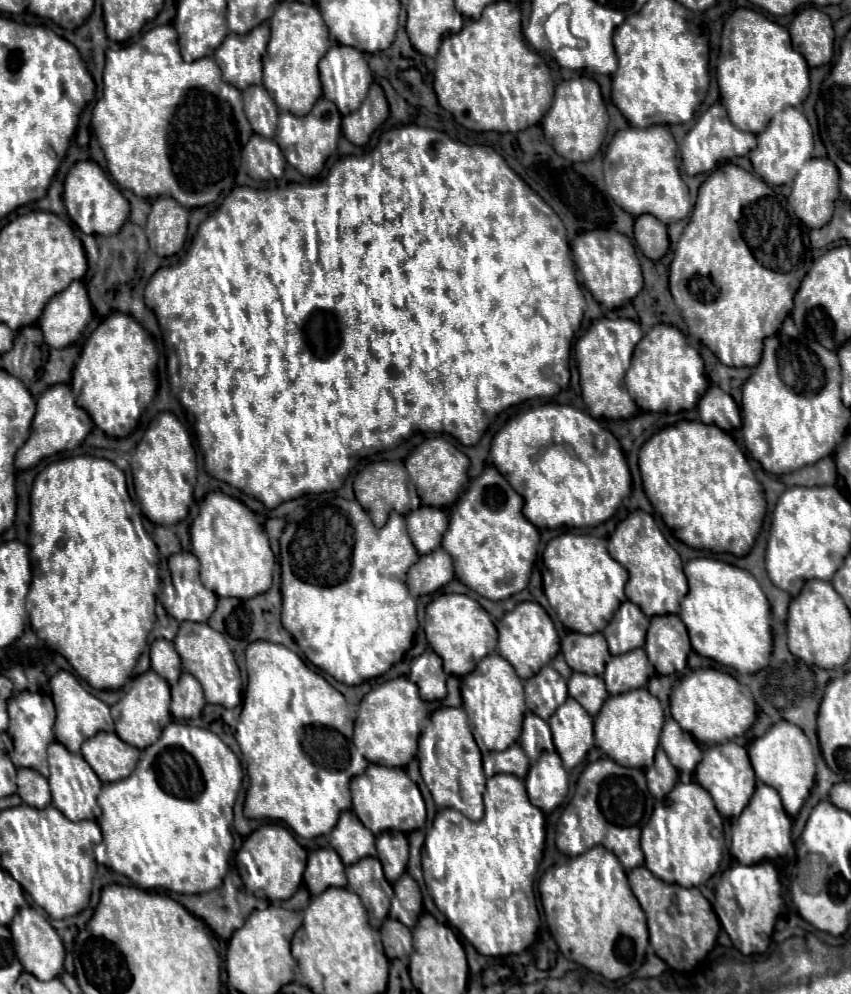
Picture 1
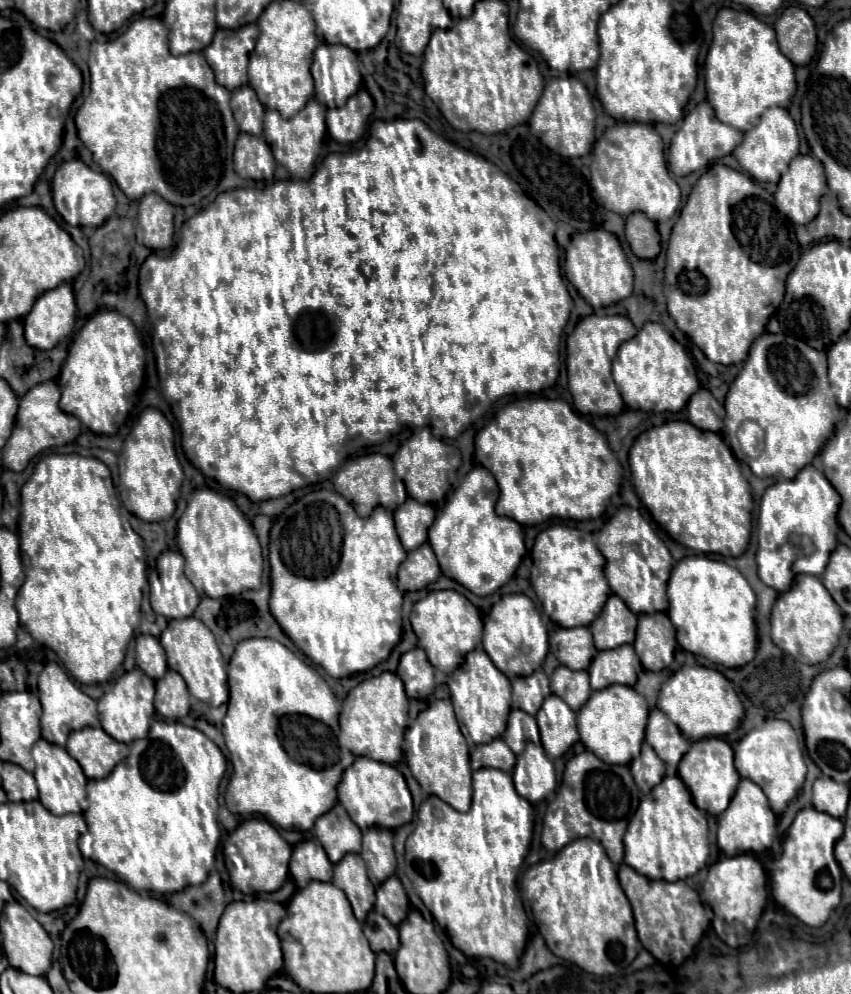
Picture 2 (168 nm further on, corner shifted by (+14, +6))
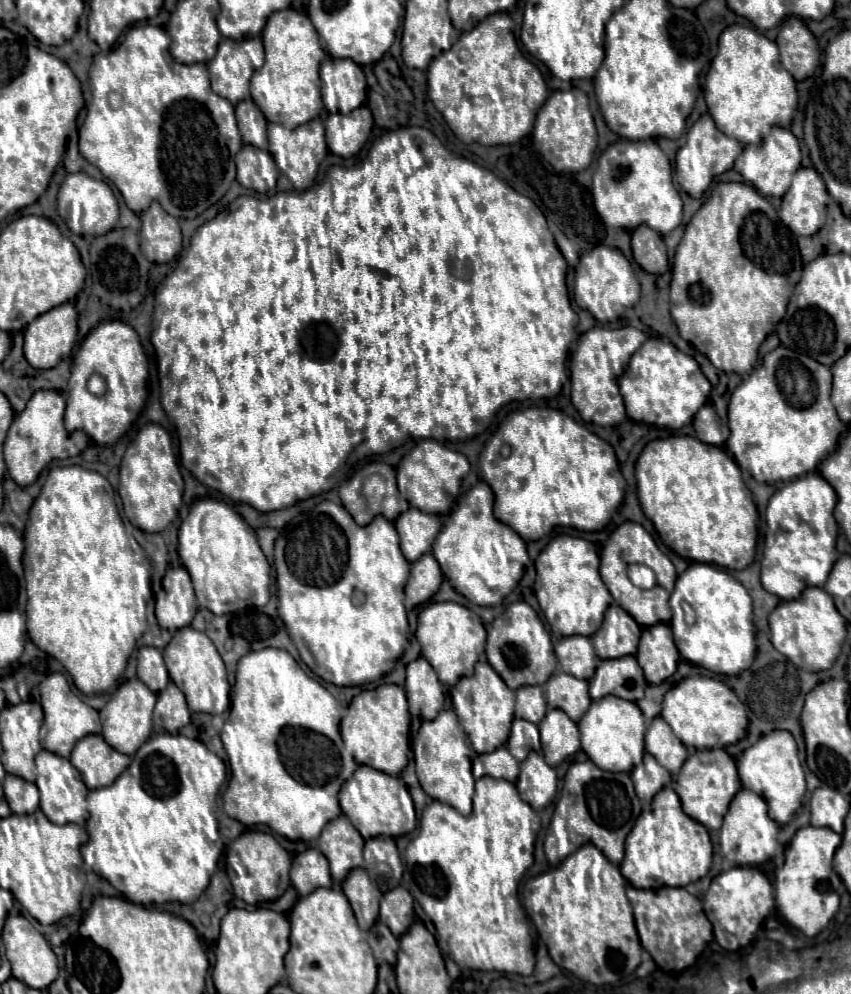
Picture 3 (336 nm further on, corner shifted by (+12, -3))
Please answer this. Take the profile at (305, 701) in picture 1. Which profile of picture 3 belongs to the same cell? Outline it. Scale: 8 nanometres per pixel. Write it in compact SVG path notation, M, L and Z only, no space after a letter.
M268 647L244 655L236 669L230 717L220 733L232 771L222 795L226 815L244 825L268 825L272 831L292 841L318 839L322 827L330 819L340 817L338 791L358 767L338 731L344 715L330 691L308 677L288 651Z

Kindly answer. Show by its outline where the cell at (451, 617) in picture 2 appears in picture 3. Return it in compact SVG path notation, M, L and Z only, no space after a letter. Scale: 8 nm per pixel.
M450 601L430 603L418 615L416 639L422 647L422 657L434 667L438 679L446 687L452 687L458 679L474 673L474 663L486 645L486 629L482 625L482 619L464 605Z

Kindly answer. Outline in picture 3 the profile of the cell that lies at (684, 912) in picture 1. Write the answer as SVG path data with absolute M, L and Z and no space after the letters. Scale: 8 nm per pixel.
M628 885L626 894L633 907L641 946L652 955L652 959L662 969L674 973L680 973L682 969L694 965L696 957L714 937L712 925L704 917L702 903L685 888L639 889Z

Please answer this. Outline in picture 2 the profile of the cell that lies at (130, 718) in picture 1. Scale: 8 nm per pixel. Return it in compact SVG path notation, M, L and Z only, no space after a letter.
M134 668L118 678L118 682L112 686L110 692L106 692L98 700L98 716L100 724L106 730L106 734L112 734L118 742L130 744L134 740L146 738L150 730L150 722L154 718L154 680L148 678L140 668Z

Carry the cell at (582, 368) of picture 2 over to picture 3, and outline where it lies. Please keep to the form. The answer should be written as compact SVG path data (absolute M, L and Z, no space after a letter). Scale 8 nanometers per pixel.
M594 327L578 339L576 353L570 361L570 381L572 381L572 403L584 421L602 427L620 425L622 421L626 421L626 411L616 379L622 375L626 363L630 361L634 351L638 351L644 339L646 335L634 327L622 327L622 329Z

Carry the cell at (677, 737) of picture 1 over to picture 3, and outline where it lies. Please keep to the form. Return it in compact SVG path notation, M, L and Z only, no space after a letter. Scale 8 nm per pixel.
M662 717L652 719L644 741L646 751L654 755L654 759L662 767L666 767L674 775L680 771L682 763L686 761L686 749L682 743L678 743L678 737L670 731L670 725Z

